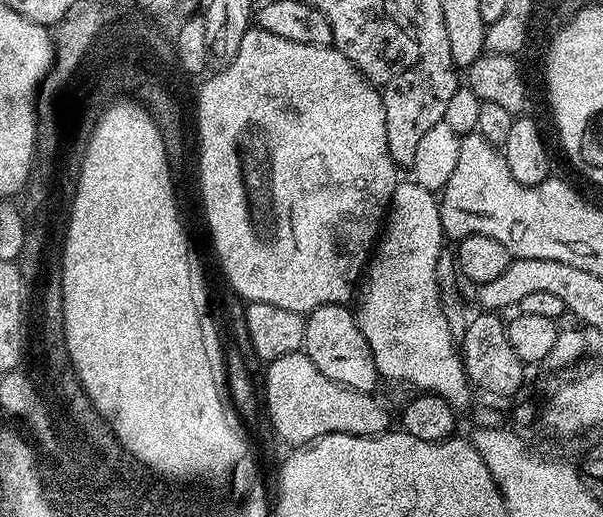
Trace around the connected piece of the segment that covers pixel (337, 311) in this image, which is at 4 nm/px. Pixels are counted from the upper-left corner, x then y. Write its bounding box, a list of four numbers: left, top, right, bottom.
[303,305,379,394]

